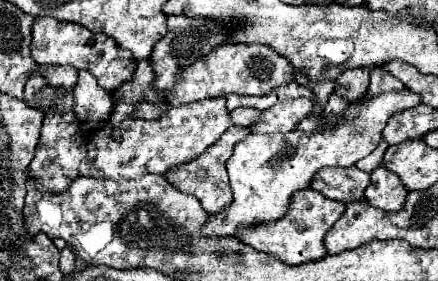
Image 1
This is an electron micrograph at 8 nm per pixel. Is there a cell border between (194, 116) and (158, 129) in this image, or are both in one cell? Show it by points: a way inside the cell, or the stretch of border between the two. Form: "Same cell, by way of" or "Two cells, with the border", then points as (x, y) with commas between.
Same cell, by way of (185, 129)

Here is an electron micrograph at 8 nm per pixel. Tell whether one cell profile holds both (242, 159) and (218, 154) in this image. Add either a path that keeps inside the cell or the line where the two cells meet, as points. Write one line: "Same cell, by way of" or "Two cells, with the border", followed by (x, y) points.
Two cells, with the border (210, 215), (224, 210), (232, 202), (233, 195), (226, 163), (232, 156), (235, 144), (244, 140), (244, 137), (251, 133)

